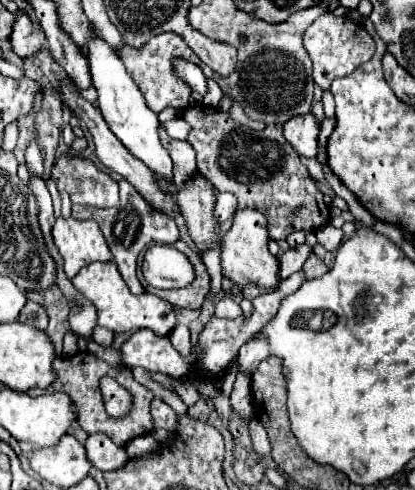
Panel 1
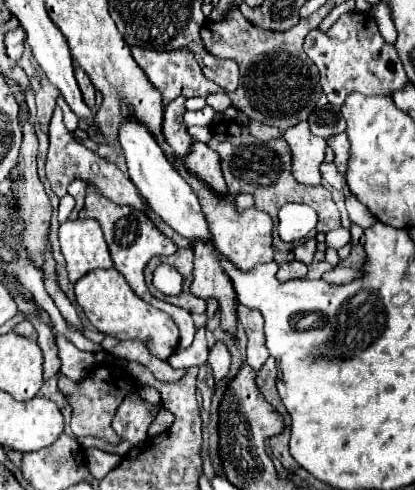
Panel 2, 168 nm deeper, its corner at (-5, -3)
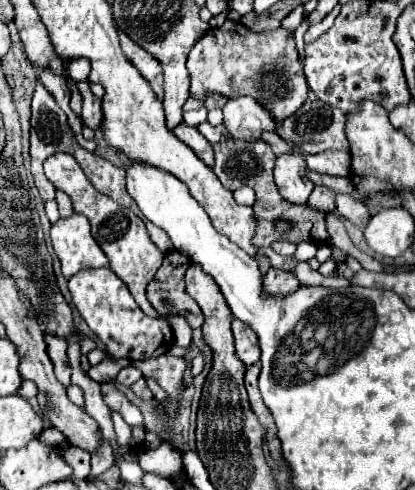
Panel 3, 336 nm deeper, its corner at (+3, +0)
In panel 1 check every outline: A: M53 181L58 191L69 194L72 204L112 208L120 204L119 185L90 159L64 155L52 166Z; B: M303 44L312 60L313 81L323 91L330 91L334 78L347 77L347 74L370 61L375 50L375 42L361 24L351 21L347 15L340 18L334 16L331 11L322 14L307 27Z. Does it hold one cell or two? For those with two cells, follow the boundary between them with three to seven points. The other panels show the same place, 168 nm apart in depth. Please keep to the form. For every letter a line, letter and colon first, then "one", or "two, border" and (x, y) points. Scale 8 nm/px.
A: one
B: one

